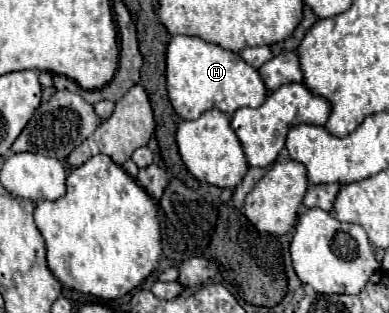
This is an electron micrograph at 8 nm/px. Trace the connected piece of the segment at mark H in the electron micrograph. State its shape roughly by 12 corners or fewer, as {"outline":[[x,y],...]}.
{"outline":[[199,37],[167,45],[181,119],[259,107],[267,89],[237,53]]}

